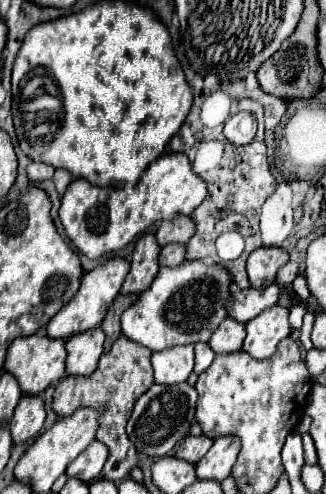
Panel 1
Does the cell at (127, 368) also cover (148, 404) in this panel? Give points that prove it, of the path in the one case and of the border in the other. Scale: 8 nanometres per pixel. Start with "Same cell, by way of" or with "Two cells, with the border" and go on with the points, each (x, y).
Two cells, with the border (140, 456), (126, 432), (126, 426), (129, 417), (132, 415), (136, 400), (143, 396), (144, 392), (147, 392), (152, 387), (152, 384), (155, 383)

